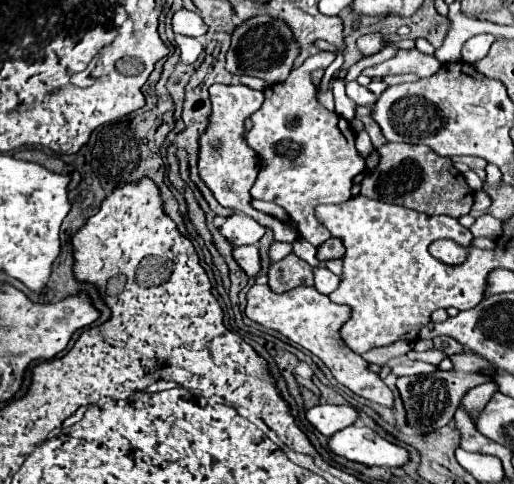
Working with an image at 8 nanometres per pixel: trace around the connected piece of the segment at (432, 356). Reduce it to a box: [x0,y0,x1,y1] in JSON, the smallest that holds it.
[408,349,448,365]

